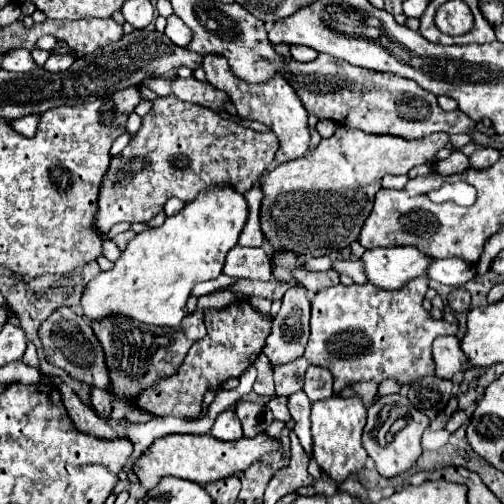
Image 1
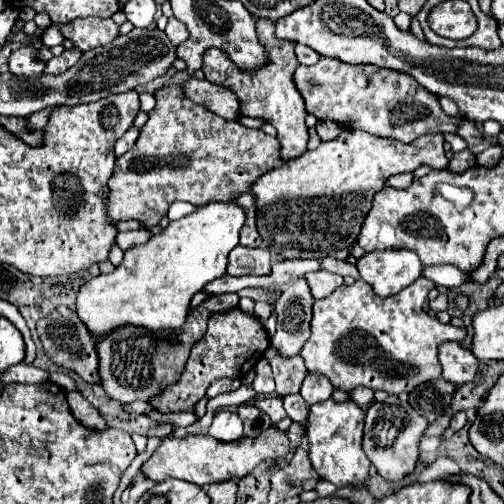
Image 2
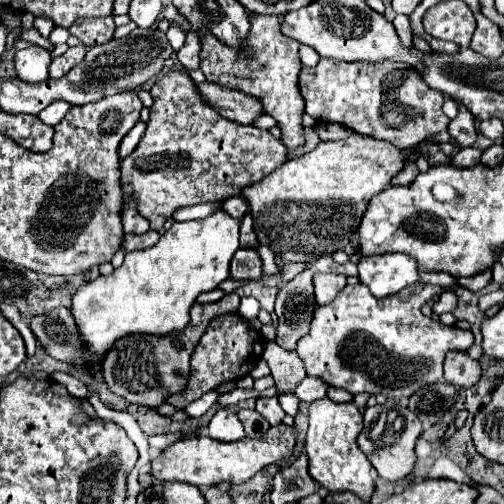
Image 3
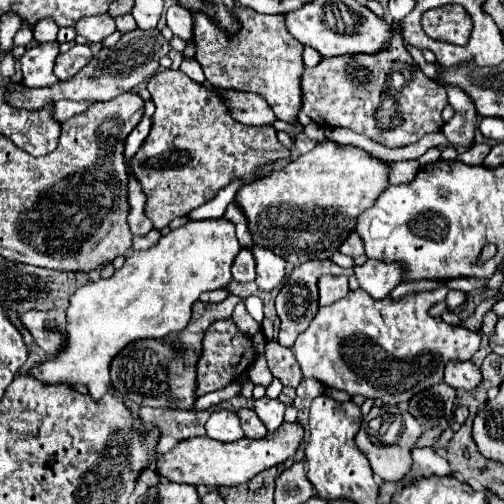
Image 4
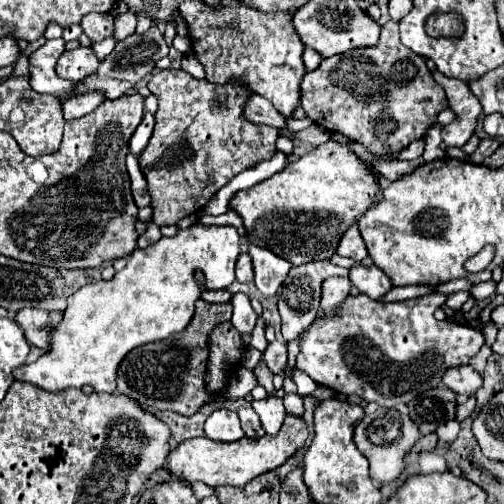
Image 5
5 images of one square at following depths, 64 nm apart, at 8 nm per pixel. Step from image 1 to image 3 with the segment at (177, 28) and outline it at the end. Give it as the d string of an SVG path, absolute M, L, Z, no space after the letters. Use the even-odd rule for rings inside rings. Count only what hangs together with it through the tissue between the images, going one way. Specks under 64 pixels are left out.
M170 24L170 30L166 32L166 36L168 36L168 40L170 40L170 44L172 44L174 50L180 50L180 48L184 46L186 34L184 34L176 24Z

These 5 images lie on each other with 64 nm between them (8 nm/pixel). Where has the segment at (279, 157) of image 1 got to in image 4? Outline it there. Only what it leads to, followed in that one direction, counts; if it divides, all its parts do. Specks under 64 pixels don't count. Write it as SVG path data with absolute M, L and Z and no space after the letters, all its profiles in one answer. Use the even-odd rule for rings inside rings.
M234 6L232 16L240 22L240 30L236 34L224 32L224 28L218 26L204 12L190 10L190 16L194 22L192 36L192 42L196 46L194 58L200 62L210 86L224 90L256 92L272 106L278 120L296 122L302 104L300 76L304 72L302 62L304 46L292 34L288 34L286 16L280 14L266 16L254 12L252 8Z

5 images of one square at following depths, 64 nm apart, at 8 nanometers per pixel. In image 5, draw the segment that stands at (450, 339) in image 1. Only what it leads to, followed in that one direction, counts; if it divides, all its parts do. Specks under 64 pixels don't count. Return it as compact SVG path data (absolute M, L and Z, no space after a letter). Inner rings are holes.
M464 366L464 368L450 368L444 378L442 384L446 388L450 388L452 392L460 394L460 396L472 396L480 390L482 386L482 376L474 372L472 366Z

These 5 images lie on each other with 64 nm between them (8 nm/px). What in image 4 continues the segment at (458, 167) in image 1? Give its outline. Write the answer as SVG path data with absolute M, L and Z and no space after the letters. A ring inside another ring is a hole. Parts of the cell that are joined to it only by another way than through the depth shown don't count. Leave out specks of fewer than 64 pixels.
M482 142L482 144L476 144L474 148L470 148L468 152L458 154L458 160L464 162L464 164L482 164L490 150L492 150L492 144L490 142Z

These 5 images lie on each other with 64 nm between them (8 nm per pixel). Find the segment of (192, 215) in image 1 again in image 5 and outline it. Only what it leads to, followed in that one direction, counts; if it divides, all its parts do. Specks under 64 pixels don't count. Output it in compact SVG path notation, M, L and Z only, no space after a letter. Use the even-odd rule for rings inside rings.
M190 226L186 230L180 230L172 238L160 238L156 244L148 248L136 248L124 270L116 272L116 276L108 282L94 282L82 286L78 292L74 292L68 298L68 308L64 310L62 322L52 328L48 350L32 364L24 364L16 368L14 380L18 382L30 382L40 386L46 392L58 394L60 390L68 390L72 387L82 387L92 384L98 392L114 392L116 390L116 376L118 366L126 358L128 352L132 352L138 346L144 346L148 342L164 340L174 332L182 332L192 316L194 316L194 302L200 298L200 284L196 280L196 270L200 270L206 276L206 288L208 290L222 290L228 288L234 278L234 266L240 256L240 236L236 228L232 226Z

